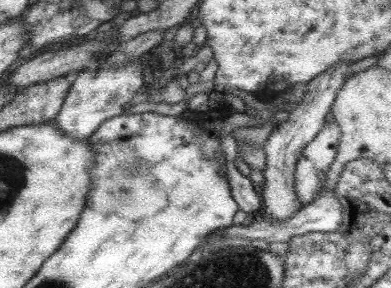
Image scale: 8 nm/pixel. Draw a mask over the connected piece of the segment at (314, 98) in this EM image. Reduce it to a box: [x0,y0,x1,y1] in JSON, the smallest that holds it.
[262,62,352,222]

